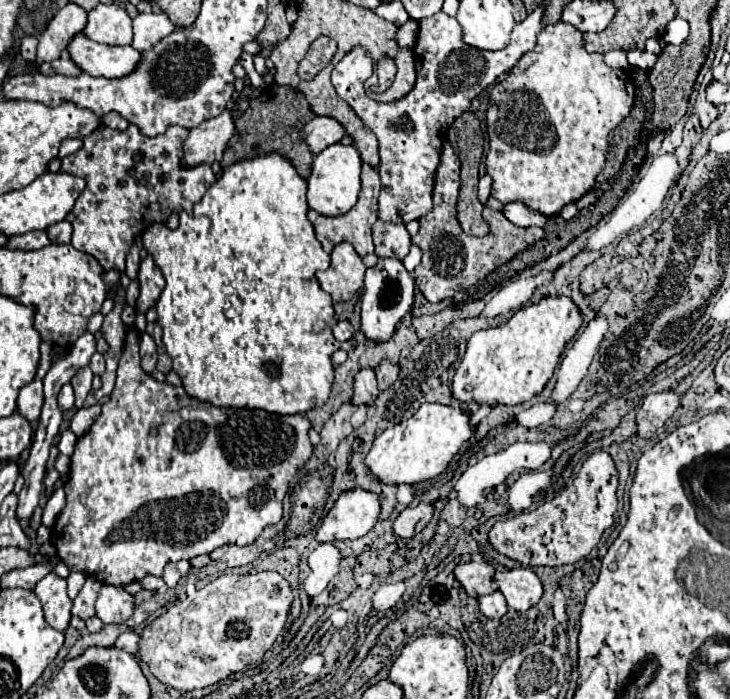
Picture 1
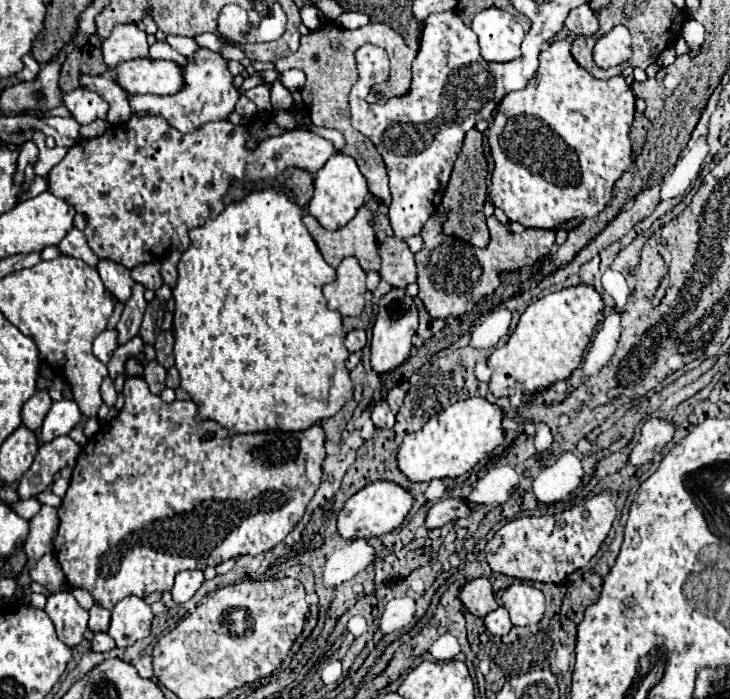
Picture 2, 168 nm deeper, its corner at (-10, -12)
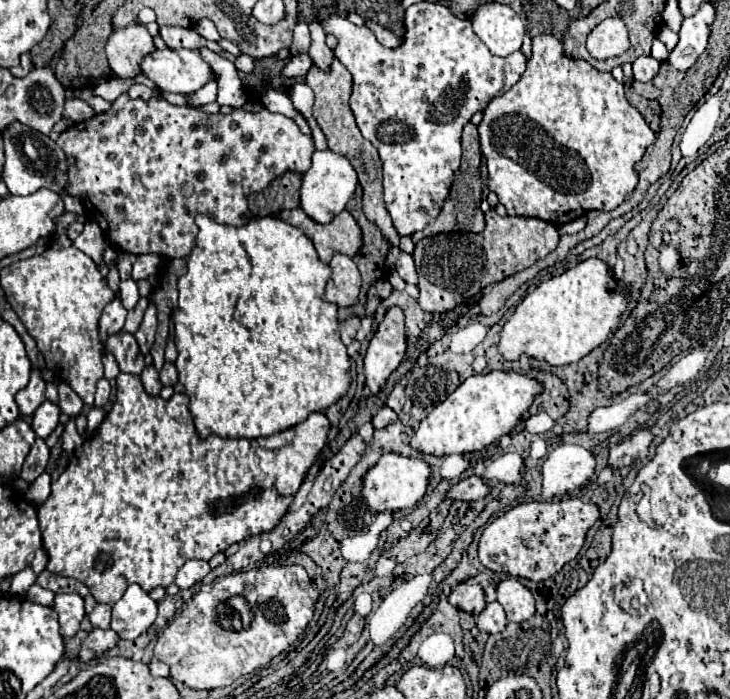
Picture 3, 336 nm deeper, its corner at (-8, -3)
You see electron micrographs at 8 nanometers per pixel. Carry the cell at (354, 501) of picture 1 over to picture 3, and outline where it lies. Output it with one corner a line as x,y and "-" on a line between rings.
386,453
380,461
366,473
366,479
360,489
360,497
364,499
370,511
382,513
386,509
412,509
428,491
432,467
422,457
404,457
400,453

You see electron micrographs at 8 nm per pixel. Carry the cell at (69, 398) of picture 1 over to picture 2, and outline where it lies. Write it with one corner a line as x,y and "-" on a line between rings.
74,400
54,402
42,424
42,442
52,442
58,436
70,434
70,430
80,422
82,414

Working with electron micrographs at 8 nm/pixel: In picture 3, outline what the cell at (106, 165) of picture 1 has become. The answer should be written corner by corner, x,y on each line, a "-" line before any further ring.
122,93
110,111
62,131
58,145
66,155
76,157
68,193
82,201
86,217
102,227
110,245
134,255
152,251
168,259
192,253
192,239
196,235
194,215
208,215
220,225
246,225
252,219
248,195
264,191
288,171
306,173
314,153
312,137
304,135
292,119
274,115
268,109
258,113
234,109
228,115
208,115
196,107
170,105
166,99
132,99
128,93

